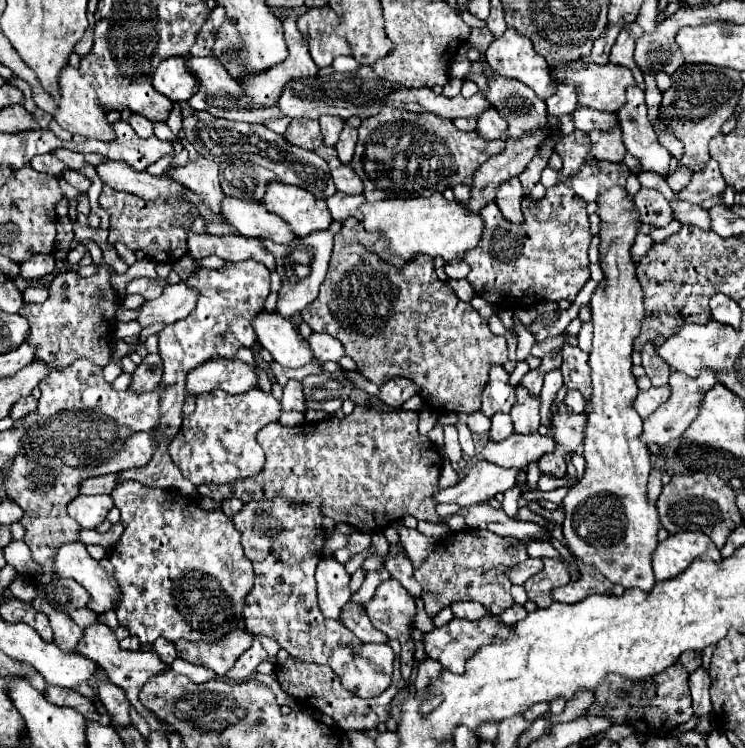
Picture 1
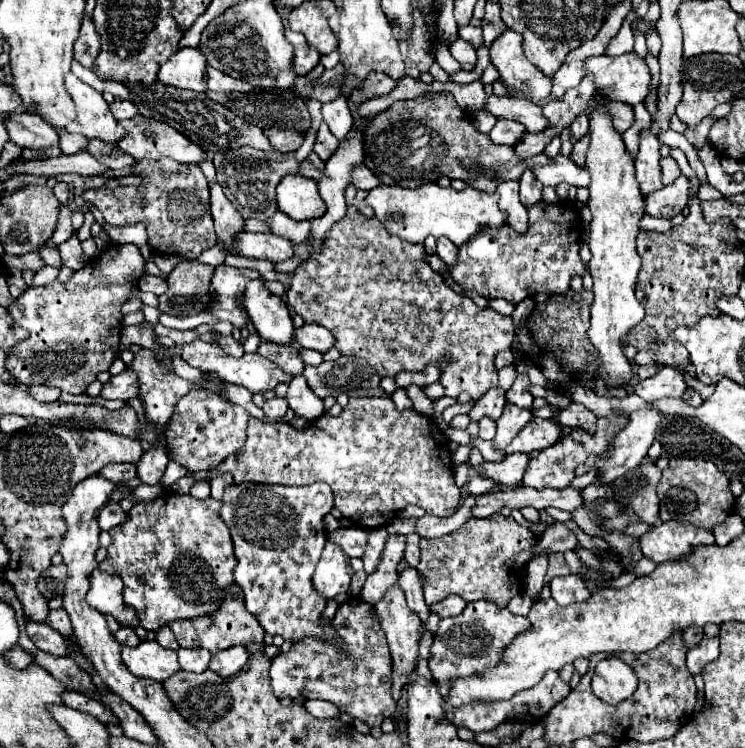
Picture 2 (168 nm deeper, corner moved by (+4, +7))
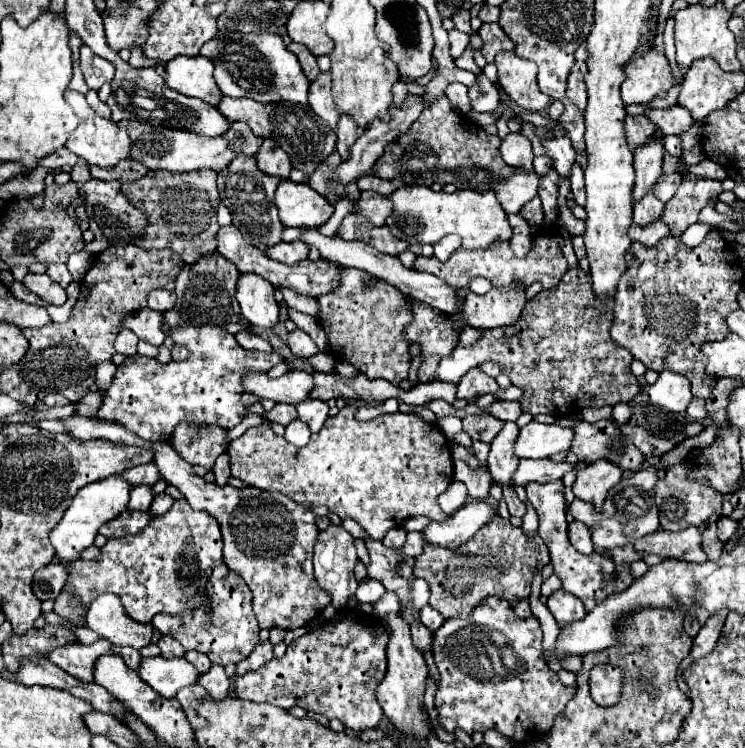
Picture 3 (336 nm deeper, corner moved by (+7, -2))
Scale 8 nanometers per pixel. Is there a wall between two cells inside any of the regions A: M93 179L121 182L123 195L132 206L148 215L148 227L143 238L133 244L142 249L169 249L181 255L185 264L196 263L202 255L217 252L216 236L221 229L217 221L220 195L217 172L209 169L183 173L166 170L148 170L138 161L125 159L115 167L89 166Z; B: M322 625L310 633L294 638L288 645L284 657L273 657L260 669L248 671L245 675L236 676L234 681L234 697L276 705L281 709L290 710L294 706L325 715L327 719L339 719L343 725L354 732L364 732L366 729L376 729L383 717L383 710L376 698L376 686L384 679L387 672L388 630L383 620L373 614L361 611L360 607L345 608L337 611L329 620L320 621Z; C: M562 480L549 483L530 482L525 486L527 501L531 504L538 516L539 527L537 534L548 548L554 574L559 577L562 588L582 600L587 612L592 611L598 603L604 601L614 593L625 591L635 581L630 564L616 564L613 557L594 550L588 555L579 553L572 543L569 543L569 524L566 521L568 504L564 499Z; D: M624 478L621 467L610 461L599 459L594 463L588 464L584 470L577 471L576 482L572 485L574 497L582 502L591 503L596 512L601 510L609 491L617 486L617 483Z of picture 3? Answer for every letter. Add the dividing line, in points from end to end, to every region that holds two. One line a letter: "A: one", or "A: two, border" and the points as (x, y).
A: two, border (149, 170), (140, 178), (121, 182)
B: one
C: one
D: one

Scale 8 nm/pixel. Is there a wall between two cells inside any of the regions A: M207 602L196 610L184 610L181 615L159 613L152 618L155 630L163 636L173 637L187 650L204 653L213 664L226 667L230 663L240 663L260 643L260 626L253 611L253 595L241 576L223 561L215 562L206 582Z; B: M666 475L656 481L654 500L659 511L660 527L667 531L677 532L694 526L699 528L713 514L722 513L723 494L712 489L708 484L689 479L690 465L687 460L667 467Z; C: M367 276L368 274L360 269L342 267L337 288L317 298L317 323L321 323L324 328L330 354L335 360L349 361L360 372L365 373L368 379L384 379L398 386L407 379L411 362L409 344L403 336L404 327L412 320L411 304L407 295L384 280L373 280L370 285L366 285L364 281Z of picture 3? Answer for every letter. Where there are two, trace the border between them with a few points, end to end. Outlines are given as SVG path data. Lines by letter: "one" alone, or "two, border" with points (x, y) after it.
A: one
B: one
C: one

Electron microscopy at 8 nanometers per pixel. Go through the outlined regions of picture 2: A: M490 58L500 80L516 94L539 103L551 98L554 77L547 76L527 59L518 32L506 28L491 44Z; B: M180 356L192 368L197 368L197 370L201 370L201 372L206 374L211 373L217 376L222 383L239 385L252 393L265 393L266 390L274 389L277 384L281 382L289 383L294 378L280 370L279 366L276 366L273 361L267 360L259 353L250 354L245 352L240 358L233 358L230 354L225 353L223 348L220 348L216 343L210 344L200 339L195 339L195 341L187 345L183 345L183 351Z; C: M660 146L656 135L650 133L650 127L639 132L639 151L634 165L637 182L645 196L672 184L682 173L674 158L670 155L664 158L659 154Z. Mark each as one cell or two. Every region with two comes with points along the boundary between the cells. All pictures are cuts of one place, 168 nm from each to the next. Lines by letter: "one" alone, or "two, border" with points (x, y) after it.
A: one
B: one
C: two, border (662, 157), (659, 165), (661, 181), (664, 185)

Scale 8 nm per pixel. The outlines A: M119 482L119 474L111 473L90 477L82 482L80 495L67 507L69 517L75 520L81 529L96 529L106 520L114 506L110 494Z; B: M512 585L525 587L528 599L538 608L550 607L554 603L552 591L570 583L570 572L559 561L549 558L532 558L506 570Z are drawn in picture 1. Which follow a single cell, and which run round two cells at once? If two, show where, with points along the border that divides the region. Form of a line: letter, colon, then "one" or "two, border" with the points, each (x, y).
A: two, border (80, 494), (95, 494), (109, 494)
B: two, border (544, 558), (542, 567), (524, 585)

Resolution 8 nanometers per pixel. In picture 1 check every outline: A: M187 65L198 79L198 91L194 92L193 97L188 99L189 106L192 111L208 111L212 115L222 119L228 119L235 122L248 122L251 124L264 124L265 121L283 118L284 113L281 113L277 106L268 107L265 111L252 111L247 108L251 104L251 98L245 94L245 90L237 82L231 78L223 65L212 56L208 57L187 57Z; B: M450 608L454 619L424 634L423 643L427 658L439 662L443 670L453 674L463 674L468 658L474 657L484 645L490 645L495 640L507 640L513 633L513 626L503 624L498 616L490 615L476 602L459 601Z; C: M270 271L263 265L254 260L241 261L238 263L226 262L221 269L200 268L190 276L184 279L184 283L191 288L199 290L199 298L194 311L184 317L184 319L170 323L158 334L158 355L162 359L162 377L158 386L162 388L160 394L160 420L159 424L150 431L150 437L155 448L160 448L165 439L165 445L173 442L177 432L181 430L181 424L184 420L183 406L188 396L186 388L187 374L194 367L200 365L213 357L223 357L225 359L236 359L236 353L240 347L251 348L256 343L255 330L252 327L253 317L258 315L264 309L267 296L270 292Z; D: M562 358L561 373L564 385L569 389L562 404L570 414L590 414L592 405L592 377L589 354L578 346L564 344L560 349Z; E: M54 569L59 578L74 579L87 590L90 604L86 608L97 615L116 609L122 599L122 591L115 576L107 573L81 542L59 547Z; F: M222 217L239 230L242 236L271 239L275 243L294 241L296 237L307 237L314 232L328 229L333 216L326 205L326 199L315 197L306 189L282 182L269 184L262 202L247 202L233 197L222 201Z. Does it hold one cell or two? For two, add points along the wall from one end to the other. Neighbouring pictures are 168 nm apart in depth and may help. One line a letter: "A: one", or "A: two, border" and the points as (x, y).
A: one
B: two, border (489, 614), (476, 619), (454, 618)
C: one
D: two, border (569, 390), (576, 389), (583, 397), (582, 413)
E: one
F: two, border (262, 202), (268, 210), (278, 215), (296, 236)

